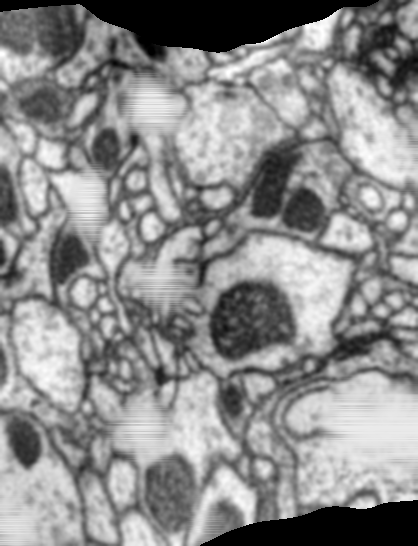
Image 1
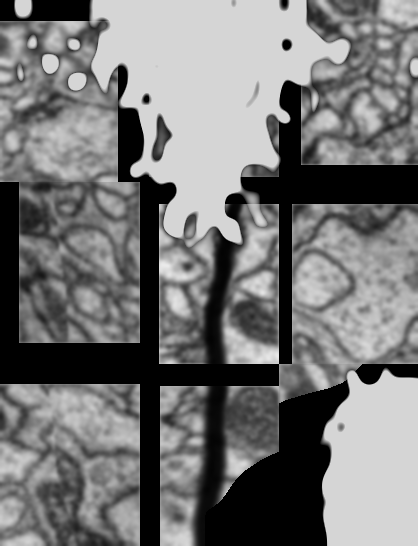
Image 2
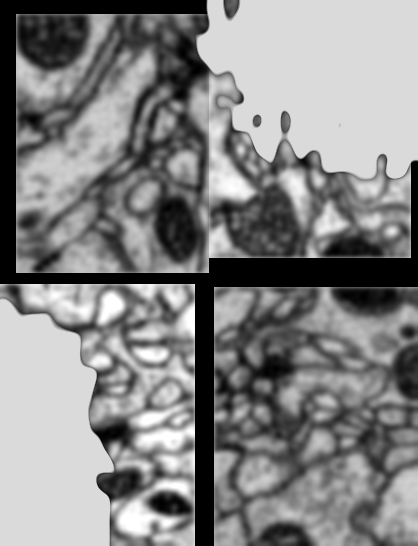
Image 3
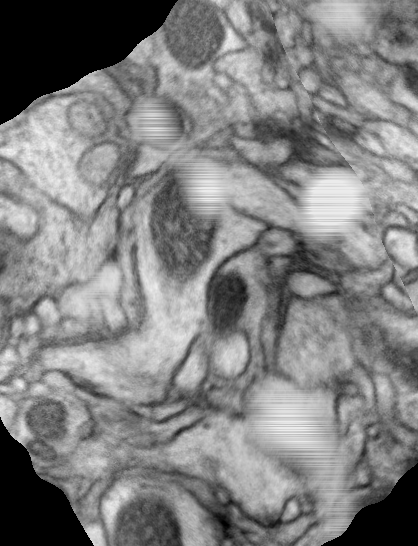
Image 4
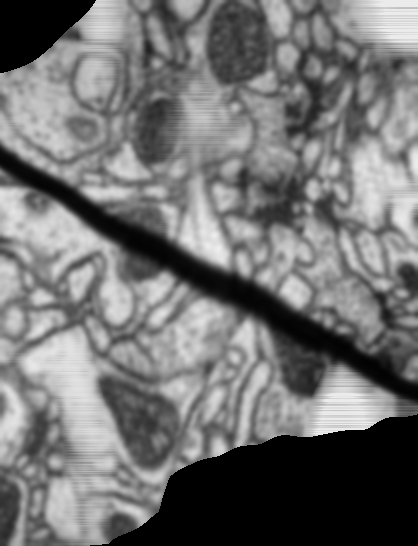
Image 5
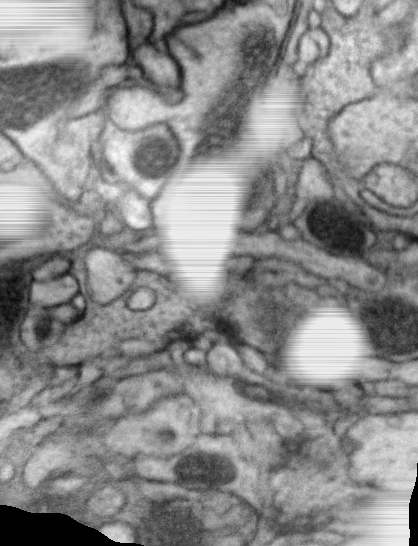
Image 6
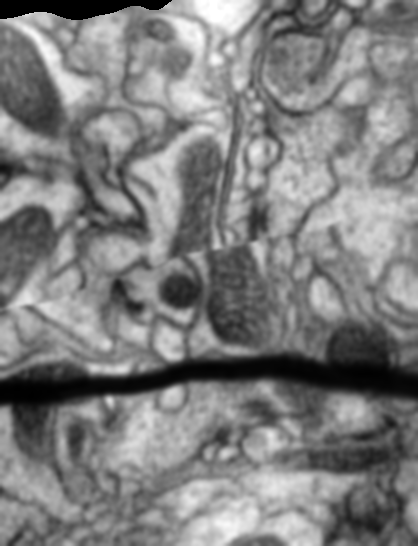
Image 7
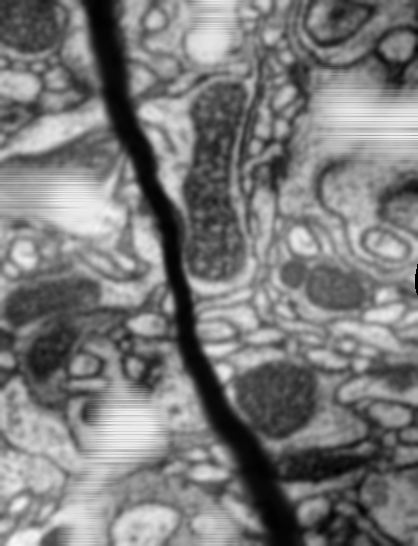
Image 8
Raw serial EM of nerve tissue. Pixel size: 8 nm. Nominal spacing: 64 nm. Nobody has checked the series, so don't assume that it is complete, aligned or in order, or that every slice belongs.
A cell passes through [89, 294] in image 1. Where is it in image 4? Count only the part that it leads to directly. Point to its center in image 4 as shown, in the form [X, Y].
[404, 144]

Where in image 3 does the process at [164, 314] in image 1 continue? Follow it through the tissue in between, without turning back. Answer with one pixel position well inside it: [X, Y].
[229, 337]

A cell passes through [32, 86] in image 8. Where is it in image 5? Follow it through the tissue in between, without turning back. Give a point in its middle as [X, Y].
[61, 512]

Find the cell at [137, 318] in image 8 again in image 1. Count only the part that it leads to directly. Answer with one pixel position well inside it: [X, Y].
[152, 231]

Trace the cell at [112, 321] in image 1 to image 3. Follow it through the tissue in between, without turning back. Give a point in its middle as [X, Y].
[262, 413]

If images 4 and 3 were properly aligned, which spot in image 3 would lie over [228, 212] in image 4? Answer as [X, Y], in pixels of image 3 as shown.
[227, 248]

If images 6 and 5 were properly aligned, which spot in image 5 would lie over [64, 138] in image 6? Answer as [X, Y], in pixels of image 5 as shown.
[170, 355]

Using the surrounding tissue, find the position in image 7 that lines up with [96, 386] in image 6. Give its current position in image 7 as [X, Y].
[137, 501]

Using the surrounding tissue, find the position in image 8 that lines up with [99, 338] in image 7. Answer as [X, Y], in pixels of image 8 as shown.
[118, 256]

